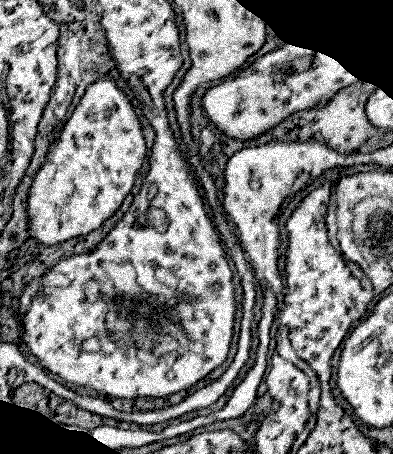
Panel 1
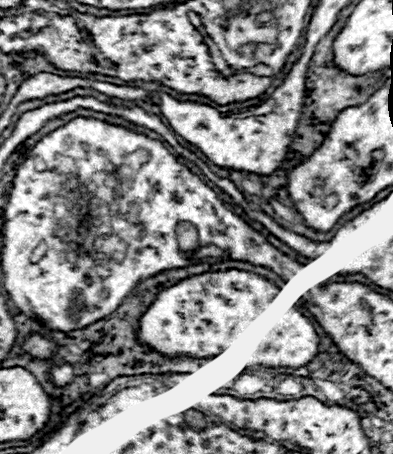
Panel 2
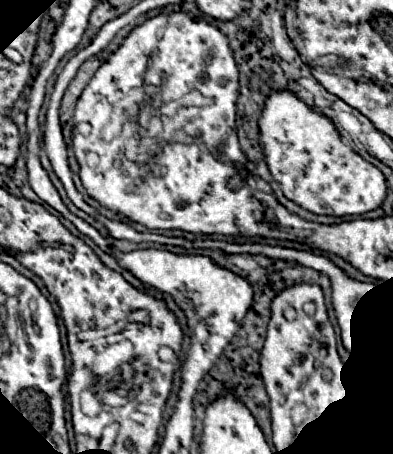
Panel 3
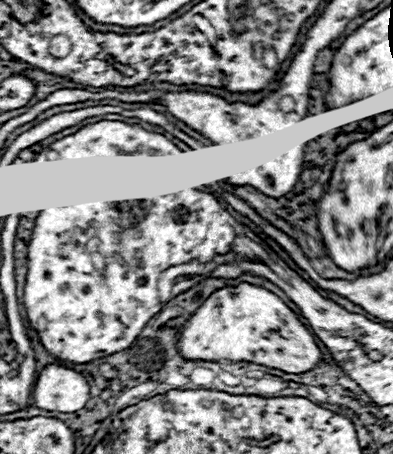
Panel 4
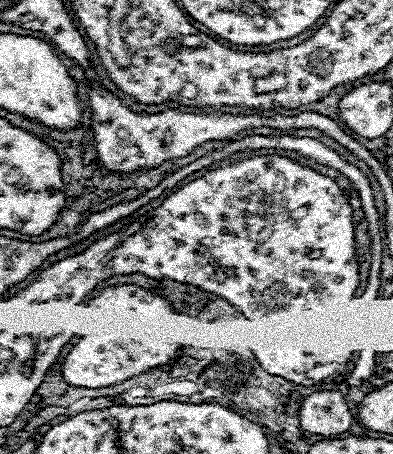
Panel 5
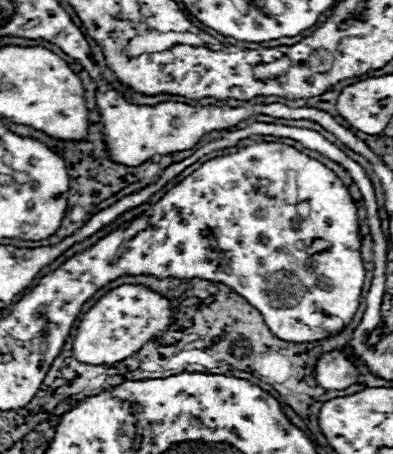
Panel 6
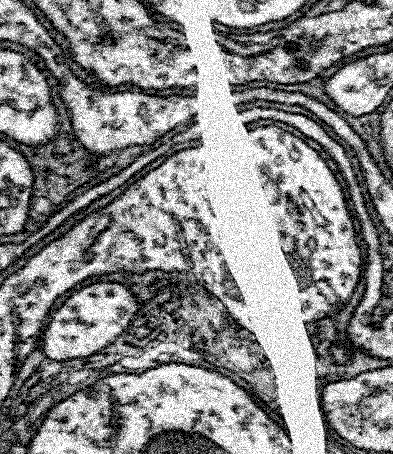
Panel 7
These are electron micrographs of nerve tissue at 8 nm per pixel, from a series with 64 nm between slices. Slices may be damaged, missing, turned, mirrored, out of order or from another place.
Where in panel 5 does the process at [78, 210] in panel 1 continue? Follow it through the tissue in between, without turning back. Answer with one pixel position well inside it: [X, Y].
[125, 345]

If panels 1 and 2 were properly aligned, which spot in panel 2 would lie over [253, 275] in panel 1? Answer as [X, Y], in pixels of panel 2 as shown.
[162, 121]

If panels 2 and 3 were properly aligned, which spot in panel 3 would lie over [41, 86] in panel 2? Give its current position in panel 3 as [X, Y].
[37, 180]

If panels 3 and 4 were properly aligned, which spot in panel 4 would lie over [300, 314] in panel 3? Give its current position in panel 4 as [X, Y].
[344, 229]

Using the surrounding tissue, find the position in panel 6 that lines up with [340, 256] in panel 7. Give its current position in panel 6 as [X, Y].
[339, 275]

